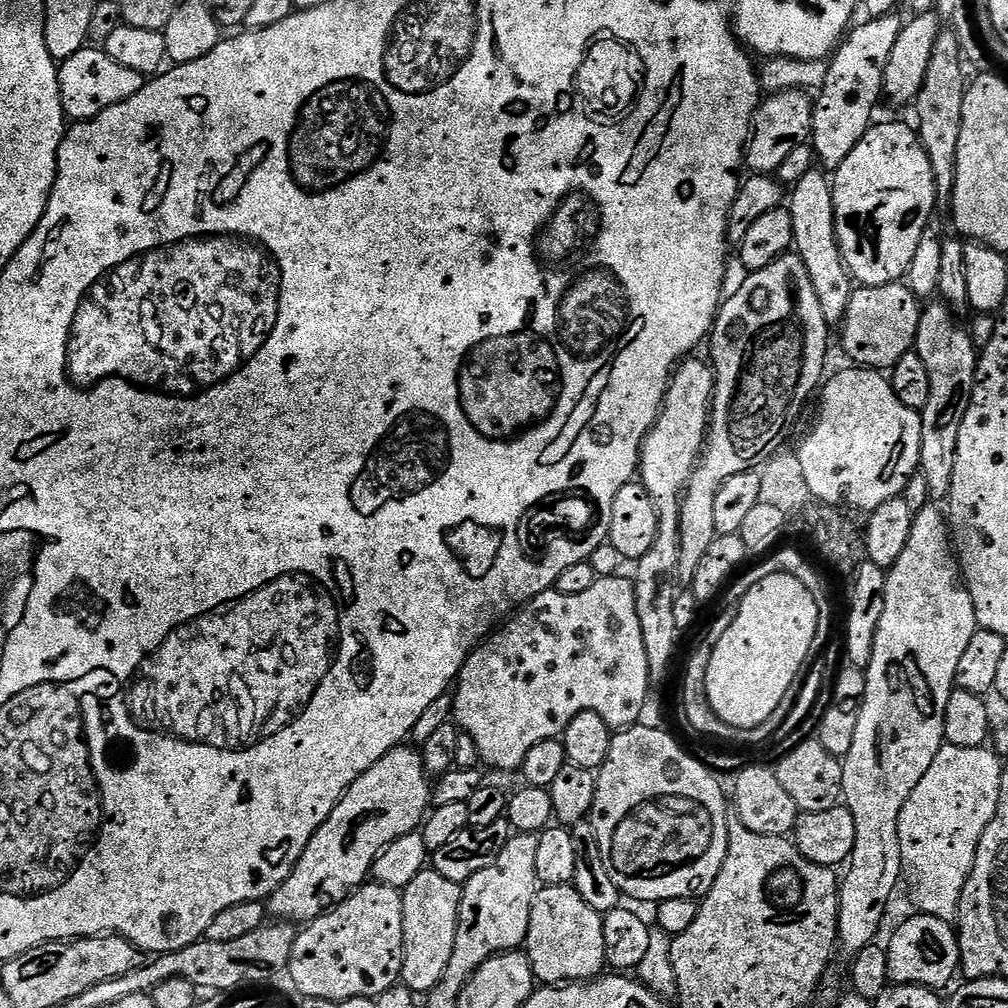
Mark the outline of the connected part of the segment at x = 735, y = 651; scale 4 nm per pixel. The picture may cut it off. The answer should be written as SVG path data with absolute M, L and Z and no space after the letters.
M779 572L778 574L759 577L741 595L740 607L736 609L735 614L734 622L730 622L730 626L724 631L722 638L718 638L718 642L712 645L712 653L704 670L704 685L706 686L710 706L714 710L714 714L718 714L718 718L722 718L722 722L726 722L735 728L757 728L762 726L762 722L766 722L766 718L770 718L770 714L774 714L778 710L782 698L786 698L788 691L797 683L796 679L799 678L800 672L805 671L806 654L810 654L810 646L814 642L818 630L818 618L820 617L818 602L814 602L814 594L810 594L810 590L806 590L806 586L802 586L802 582L798 582L798 578L794 578L785 572Z

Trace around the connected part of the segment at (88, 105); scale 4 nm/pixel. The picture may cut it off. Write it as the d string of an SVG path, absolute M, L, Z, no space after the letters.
M85 46L78 50L78 54L66 58L59 65L59 69L64 115L72 122L94 119L102 114L102 110L129 100L131 96L141 92L146 83L145 73L110 58L110 54L100 46Z

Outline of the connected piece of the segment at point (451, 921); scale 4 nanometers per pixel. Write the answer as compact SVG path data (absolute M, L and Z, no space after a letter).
M425 870L410 882L410 886L402 889L402 970L400 978L408 989L417 994L427 994L438 986L442 974L446 970L446 962L450 958L450 950L454 946L454 934L458 930L458 910L460 909L461 885L450 882L450 878L442 878L435 870Z

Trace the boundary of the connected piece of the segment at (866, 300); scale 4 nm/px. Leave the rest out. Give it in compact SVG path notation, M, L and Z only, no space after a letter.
M907 283L857 287L850 298L850 306L846 306L846 314L839 329L840 344L845 354L852 359L849 361L862 368L893 368L902 354L915 349L921 311L922 301L913 294Z

